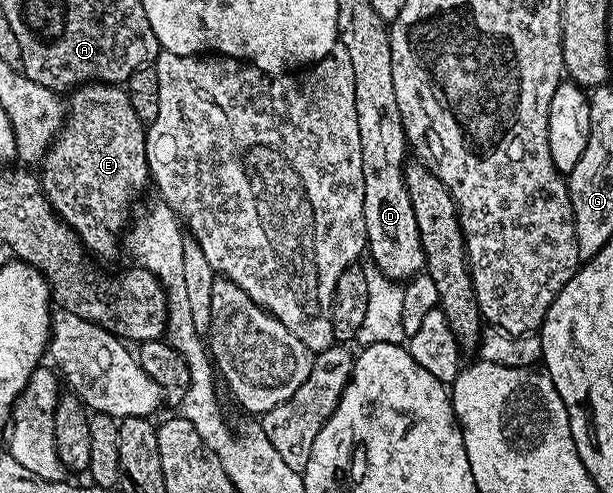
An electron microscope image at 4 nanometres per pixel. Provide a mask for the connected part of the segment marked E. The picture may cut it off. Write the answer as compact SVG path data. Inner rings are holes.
M85 83L70 92L65 107L63 129L55 137L41 160L41 182L45 197L64 223L68 223L83 242L84 248L99 259L111 259L121 251L121 236L132 222L131 206L149 187L147 169L147 127L137 117L126 90L114 83Z

